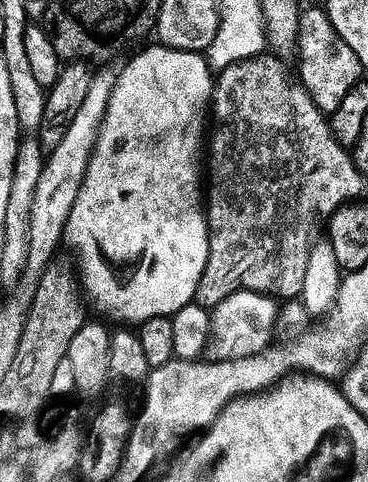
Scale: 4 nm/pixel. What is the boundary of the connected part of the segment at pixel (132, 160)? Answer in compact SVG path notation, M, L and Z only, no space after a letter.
M164 46L149 48L141 52L129 65L120 69L117 85L111 94L111 102L107 106L105 120L101 124L101 133L97 136L97 145L89 163L79 198L69 215L63 237L64 247L73 251L76 271L84 299L97 312L106 316L104 319L118 320L121 326L140 326L151 318L174 317L188 304L197 299L199 282L203 278L203 270L209 257L209 222L207 208L203 203L203 153L207 148L207 117L213 103L213 86L215 72L212 72L210 61L199 52L184 52Z

